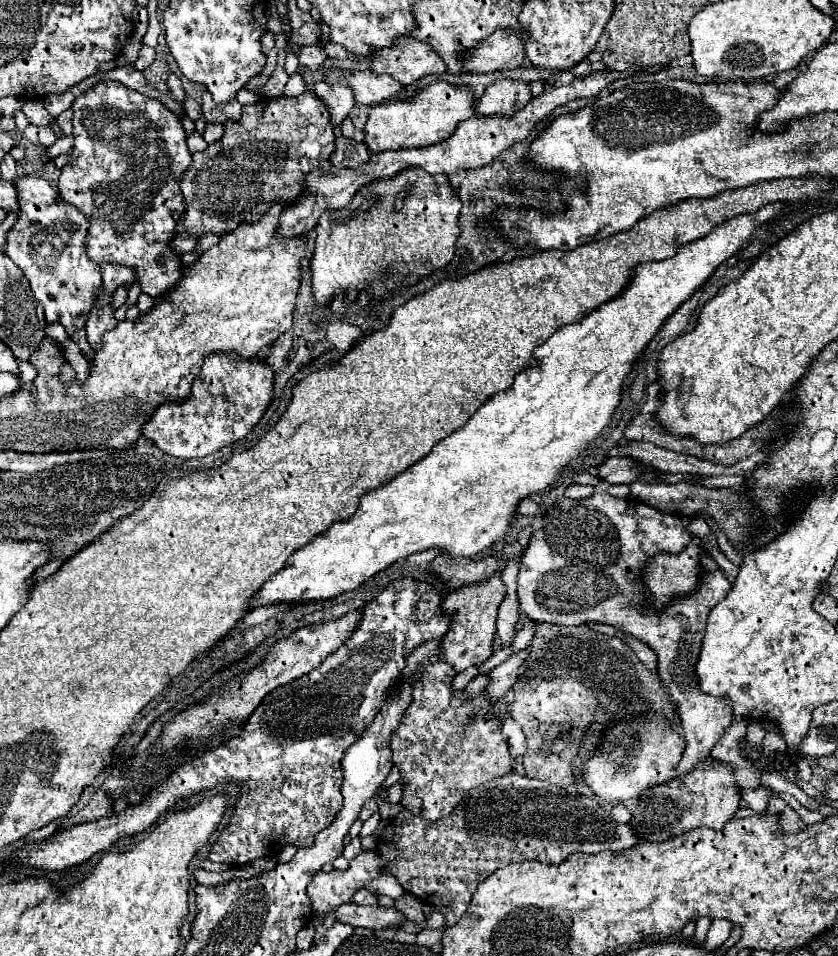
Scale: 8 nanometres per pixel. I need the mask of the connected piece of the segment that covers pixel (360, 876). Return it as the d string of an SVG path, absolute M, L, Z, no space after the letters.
M515 771L483 783L475 789L471 789L471 795L467 795L455 811L447 819L439 819L439 823L427 823L427 819L415 819L407 809L403 809L381 833L379 843L371 851L361 851L355 859L349 861L349 867L345 871L317 871L307 885L307 895L311 901L311 907L315 913L331 913L331 907L351 903L351 897L355 891L359 891L367 881L377 879L383 873L391 873L405 891L413 893L419 901L433 905L439 909L447 925L455 925L461 915L467 911L467 905L477 891L477 885L487 879L493 871L499 867L521 863L521 861L541 861L559 865L573 853L587 853L597 855L601 851L611 851L613 855L623 853L625 849L631 849L639 845L643 839L635 833L631 823L617 823L609 811L605 811L603 805L599 805L595 799L585 795L571 795L565 789L559 789L547 781L531 779L527 775L519 775Z

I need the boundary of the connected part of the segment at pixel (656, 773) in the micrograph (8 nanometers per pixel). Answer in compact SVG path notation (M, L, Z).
M653 713L647 715L647 723L617 723L613 729L605 731L603 743L585 763L583 781L603 803L625 803L627 799L643 795L653 785L679 777L675 763L681 759L683 743L683 735L671 731L667 723L663 723L663 717Z

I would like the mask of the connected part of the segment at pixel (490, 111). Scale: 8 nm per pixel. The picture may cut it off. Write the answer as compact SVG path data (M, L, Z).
M501 79L495 85L487 87L475 111L479 117L491 117L491 115L513 117L529 101L531 101L531 93L529 93L527 83L513 81L513 79Z

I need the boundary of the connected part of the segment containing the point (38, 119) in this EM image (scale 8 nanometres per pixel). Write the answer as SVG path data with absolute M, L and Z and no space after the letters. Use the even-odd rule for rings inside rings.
M27 99L22 107L22 111L30 120L31 124L47 127L51 125L53 117L45 109L43 102L37 99Z

